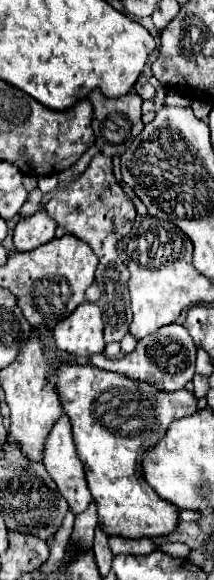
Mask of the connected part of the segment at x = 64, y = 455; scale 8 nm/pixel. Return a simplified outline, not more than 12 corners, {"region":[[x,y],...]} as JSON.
{"region":[[70,420],[44,440],[42,464],[74,514],[90,504]]}

